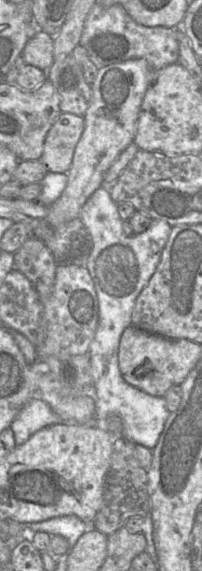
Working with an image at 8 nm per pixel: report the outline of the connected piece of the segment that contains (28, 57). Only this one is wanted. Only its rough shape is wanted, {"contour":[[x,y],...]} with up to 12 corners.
{"contour":[[34,28],[21,56],[27,65],[48,71],[54,37]]}

